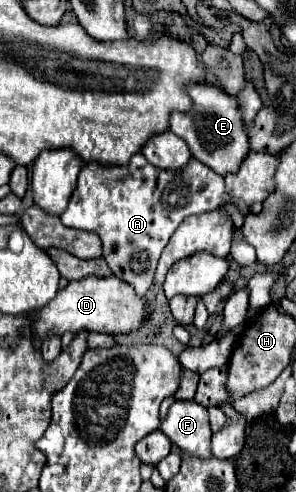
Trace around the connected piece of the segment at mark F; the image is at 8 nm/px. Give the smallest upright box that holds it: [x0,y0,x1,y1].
[160,400,212,458]

